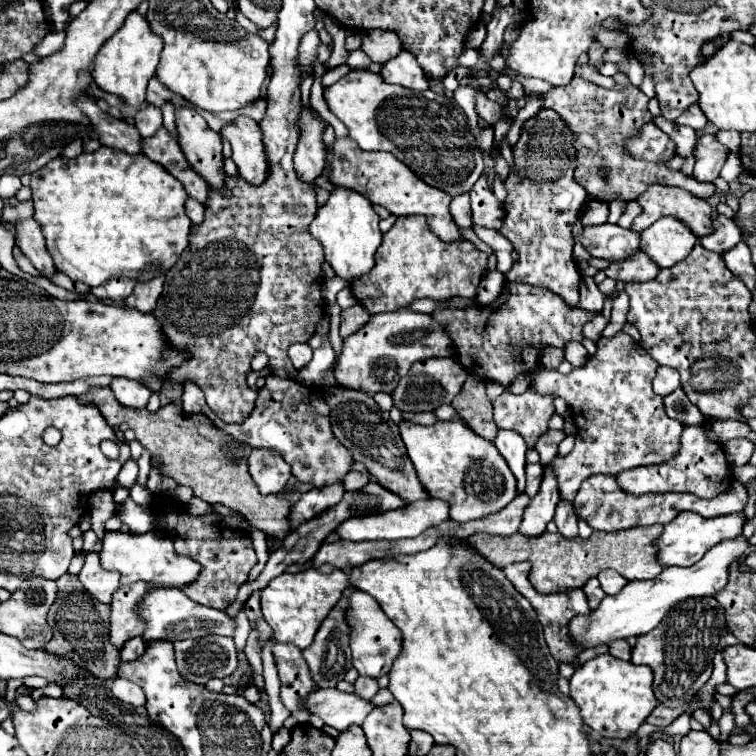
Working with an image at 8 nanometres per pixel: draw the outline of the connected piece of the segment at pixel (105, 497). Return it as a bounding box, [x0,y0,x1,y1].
[88,490,115,551]

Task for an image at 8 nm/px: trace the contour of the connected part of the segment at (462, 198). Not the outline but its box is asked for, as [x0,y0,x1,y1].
[450,195,472,227]

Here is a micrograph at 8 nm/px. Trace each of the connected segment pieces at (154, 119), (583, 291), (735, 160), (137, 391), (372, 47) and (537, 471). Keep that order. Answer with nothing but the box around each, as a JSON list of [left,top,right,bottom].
[[136,107,162,137],[578,277,606,313],[720,152,743,182],[110,377,150,409],[362,31,402,65],[526,463,544,497]]

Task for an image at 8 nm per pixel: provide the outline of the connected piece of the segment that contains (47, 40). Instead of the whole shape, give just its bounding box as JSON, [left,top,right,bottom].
[34,33,64,57]

